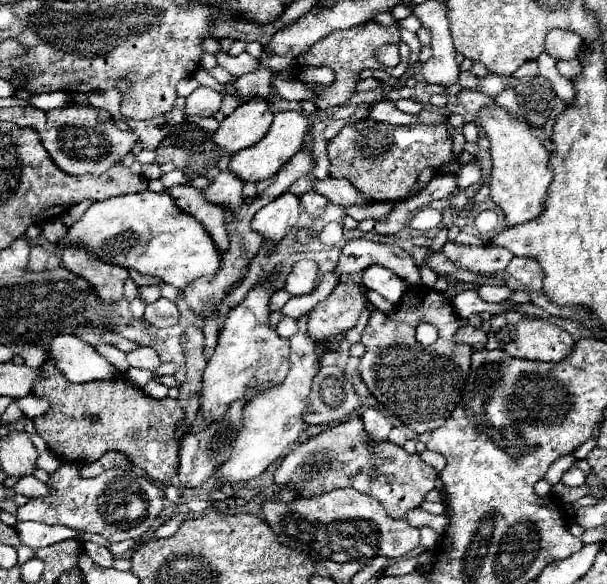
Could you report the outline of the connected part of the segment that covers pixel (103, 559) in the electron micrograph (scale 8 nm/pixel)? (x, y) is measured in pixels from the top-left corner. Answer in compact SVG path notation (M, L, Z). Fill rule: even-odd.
M86 544L86 554L94 560L94 562L100 562L102 566L110 566L110 562L112 562L112 554L110 554L110 550L108 548L100 548L100 546L96 546L96 544Z

